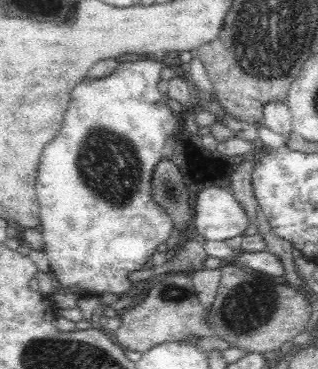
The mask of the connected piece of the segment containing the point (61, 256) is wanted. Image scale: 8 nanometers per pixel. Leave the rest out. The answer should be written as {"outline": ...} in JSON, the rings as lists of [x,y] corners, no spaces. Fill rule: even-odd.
{"outline":[[[137,60],[125,63],[119,63],[112,74],[98,79],[86,78],[86,82],[80,82],[70,94],[70,106],[66,110],[66,118],[64,118],[64,126],[60,128],[58,136],[54,138],[54,142],[48,142],[48,146],[42,150],[40,154],[40,166],[38,166],[38,182],[36,183],[36,194],[38,199],[40,224],[38,230],[44,238],[43,252],[46,254],[50,271],[56,277],[57,284],[64,288],[81,288],[83,292],[77,293],[79,296],[92,295],[99,296],[106,292],[112,294],[122,294],[128,292],[132,288],[132,281],[128,279],[128,275],[135,270],[147,268],[151,264],[151,258],[156,253],[156,248],[166,243],[172,234],[174,228],[171,218],[167,216],[166,211],[162,210],[152,198],[150,198],[150,174],[154,170],[154,166],[162,160],[162,149],[167,139],[174,134],[176,129],[182,124],[182,115],[177,115],[170,110],[167,102],[164,102],[165,94],[159,88],[159,80],[161,79],[162,67],[164,62],[154,60]]]}

